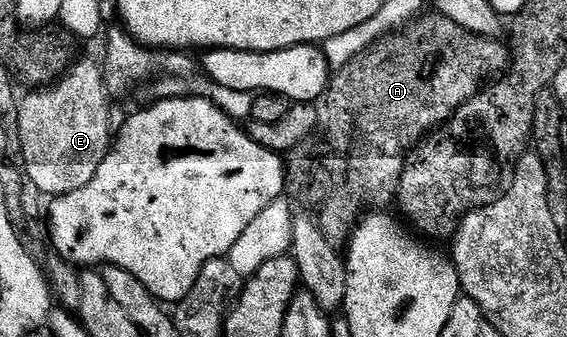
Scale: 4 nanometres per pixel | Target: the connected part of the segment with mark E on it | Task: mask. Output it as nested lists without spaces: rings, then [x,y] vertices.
[[[82,57],[78,63],[76,60],[56,83],[30,91],[33,92],[26,99],[24,96],[20,100],[17,109],[19,159],[28,182],[32,186],[34,183],[43,194],[49,195],[48,197],[66,195],[75,189],[83,189],[83,185],[87,185],[87,181],[95,177],[95,169],[103,165],[105,155],[111,146],[108,127],[111,95],[106,88],[106,76],[103,74],[102,64],[88,57]]]

